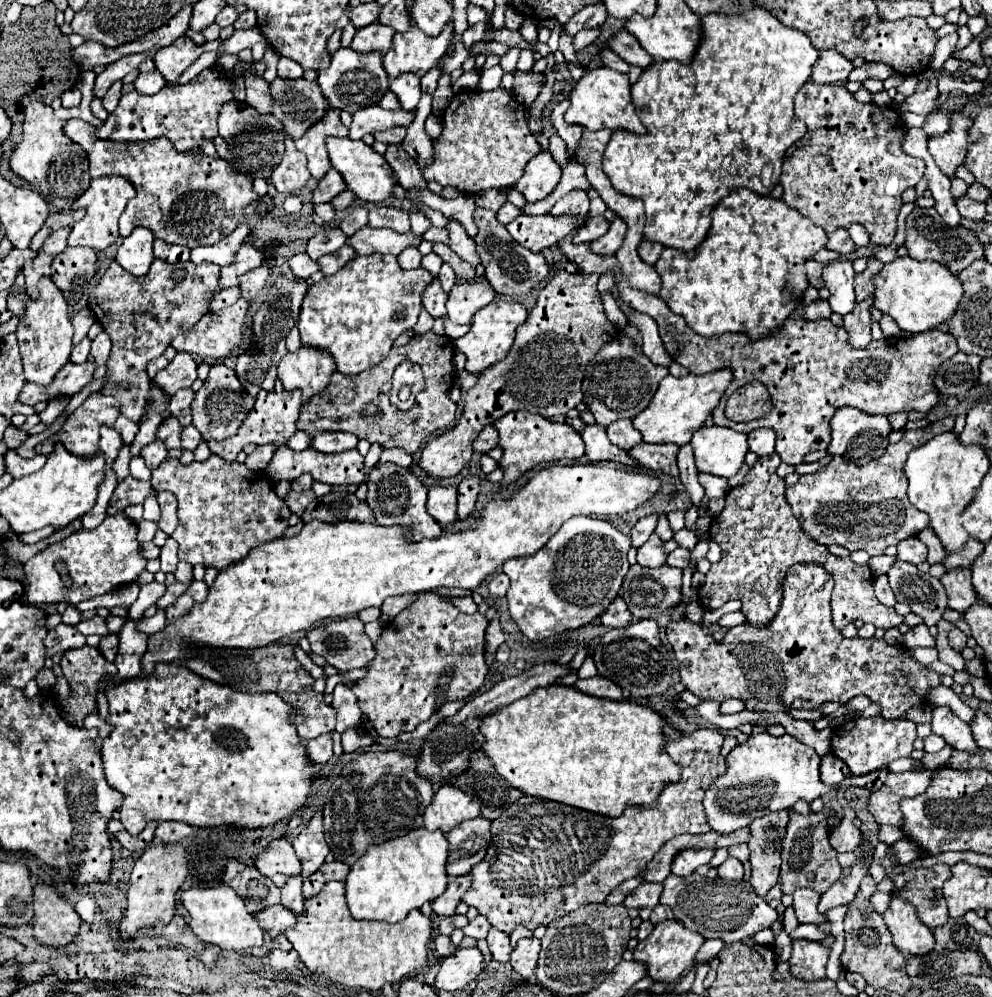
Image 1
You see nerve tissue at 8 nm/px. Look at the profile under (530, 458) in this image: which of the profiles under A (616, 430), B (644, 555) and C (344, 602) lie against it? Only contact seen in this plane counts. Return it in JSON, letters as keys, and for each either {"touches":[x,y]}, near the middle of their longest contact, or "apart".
{"A":"apart","B":"apart","C":{"touches":[567,461]}}

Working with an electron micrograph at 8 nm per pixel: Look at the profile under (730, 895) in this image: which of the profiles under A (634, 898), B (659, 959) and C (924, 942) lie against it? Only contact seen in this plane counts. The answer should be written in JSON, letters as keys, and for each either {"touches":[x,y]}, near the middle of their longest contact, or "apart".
{"A":{"touches":[661,893]},"B":{"touches":[688,928]},"C":"apart"}

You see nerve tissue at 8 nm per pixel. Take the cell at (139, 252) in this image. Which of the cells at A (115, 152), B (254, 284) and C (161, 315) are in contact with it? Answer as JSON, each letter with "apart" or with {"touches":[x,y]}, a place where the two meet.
{"A":{"touches":[142,227]},"B":"apart","C":{"touches":[130,272]}}

